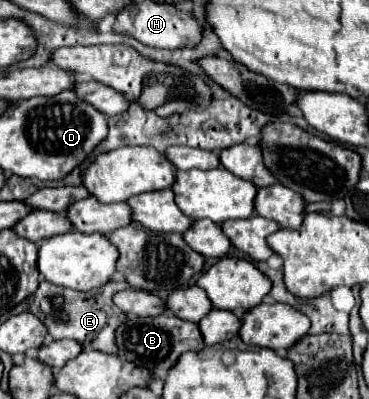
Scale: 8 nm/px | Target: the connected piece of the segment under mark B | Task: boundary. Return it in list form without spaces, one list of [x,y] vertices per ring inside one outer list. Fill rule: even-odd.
[[[162,313],[156,317],[138,317],[138,319],[128,319],[116,329],[116,345],[120,357],[126,361],[132,361],[134,365],[142,365],[150,371],[160,371],[160,369],[170,369],[178,357],[186,351],[200,351],[202,349],[202,335],[196,323],[178,319],[170,313]]]

